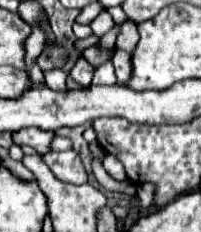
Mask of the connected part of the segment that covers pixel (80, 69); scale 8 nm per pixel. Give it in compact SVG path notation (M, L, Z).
M78 58L78 60L76 60L76 64L74 64L74 68L70 70L70 76L72 76L80 86L90 86L92 76L94 76L94 68L90 66L90 62L88 62L88 60Z

